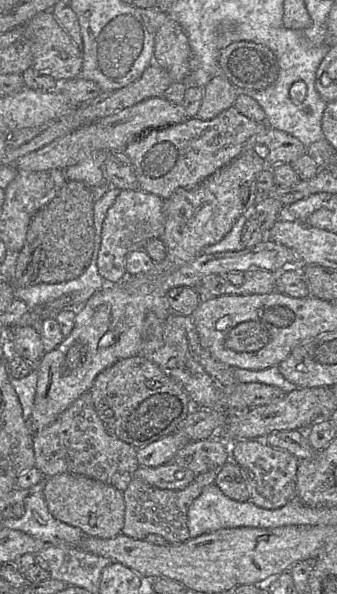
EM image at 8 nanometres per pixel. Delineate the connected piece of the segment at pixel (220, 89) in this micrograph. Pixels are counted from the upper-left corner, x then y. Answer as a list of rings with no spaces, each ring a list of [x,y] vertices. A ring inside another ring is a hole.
[[[214,76],[203,87],[203,98],[196,119],[207,121],[232,107],[236,99],[236,87],[225,77]]]

